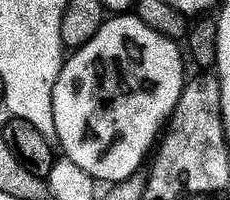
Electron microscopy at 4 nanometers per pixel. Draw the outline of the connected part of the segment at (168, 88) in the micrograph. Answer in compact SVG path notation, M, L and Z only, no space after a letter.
M110 17L86 46L72 51L65 59L53 93L56 141L61 142L60 153L79 164L79 168L98 184L122 182L142 169L145 157L147 162L176 112L187 83L187 58L182 47L180 50L167 35L152 30L143 19L133 17Z

